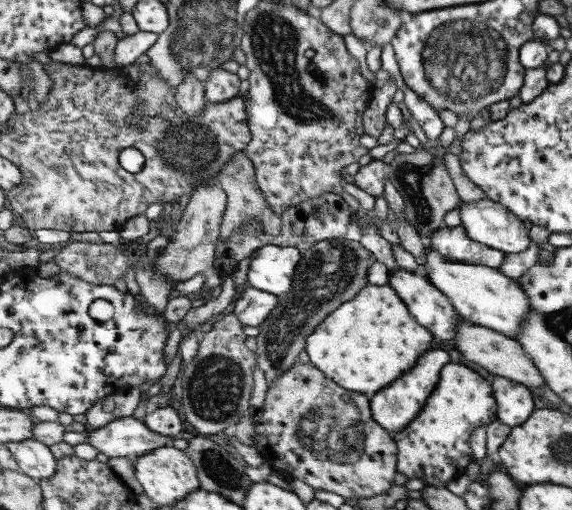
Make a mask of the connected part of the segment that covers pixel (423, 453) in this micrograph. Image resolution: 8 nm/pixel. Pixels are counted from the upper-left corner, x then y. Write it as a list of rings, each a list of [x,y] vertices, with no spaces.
[[[449,363],[443,369],[443,379],[440,379],[439,387],[435,389],[435,395],[431,395],[430,402],[423,407],[419,419],[411,422],[408,428],[390,434],[398,445],[399,472],[405,474],[407,479],[422,479],[431,486],[445,488],[449,481],[466,474],[466,470],[476,462],[473,448],[470,447],[470,437],[474,429],[479,426],[487,426],[498,418],[498,401],[495,400],[495,391],[492,382],[484,379],[471,367],[462,363]]]

